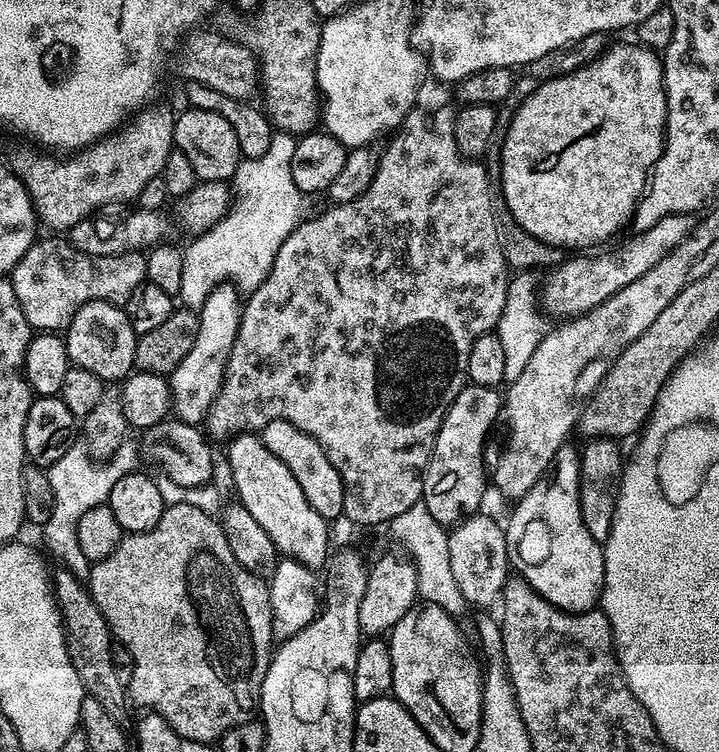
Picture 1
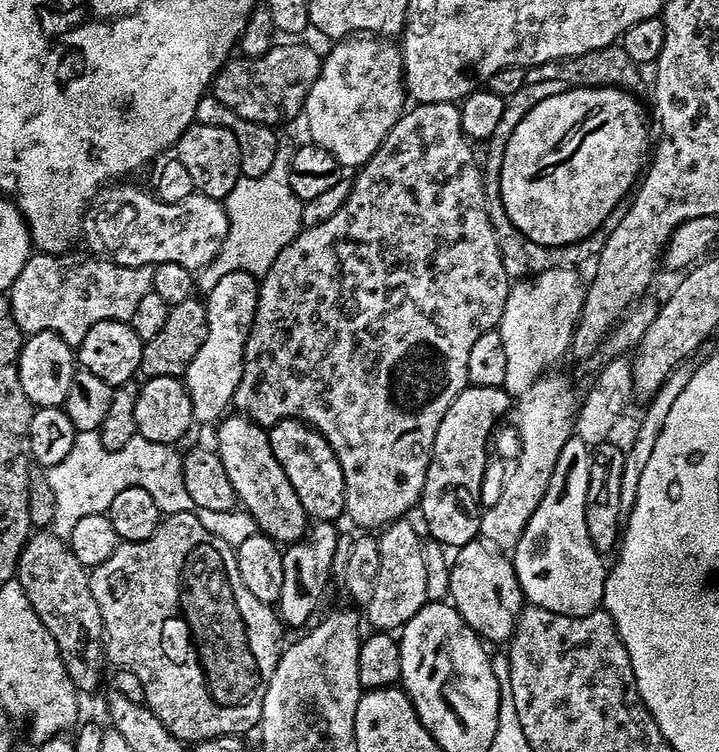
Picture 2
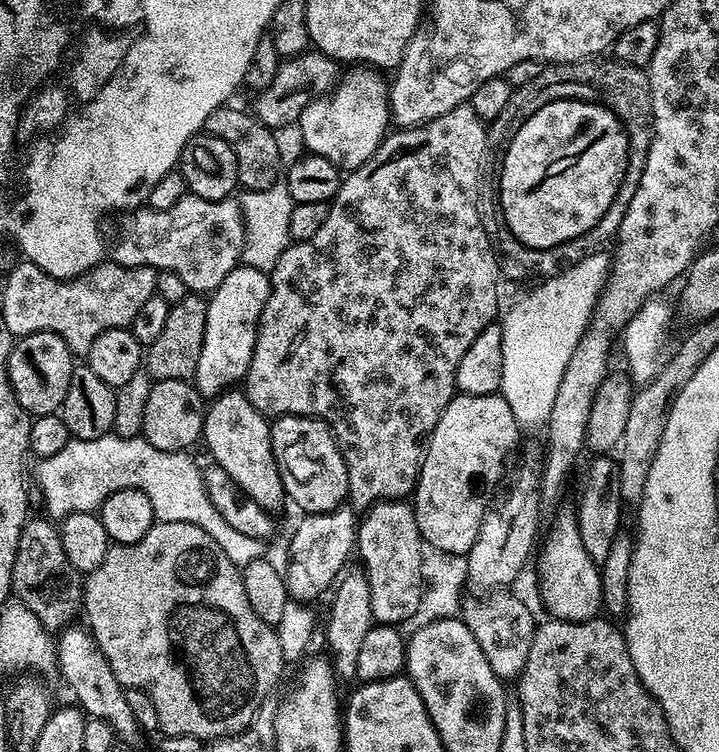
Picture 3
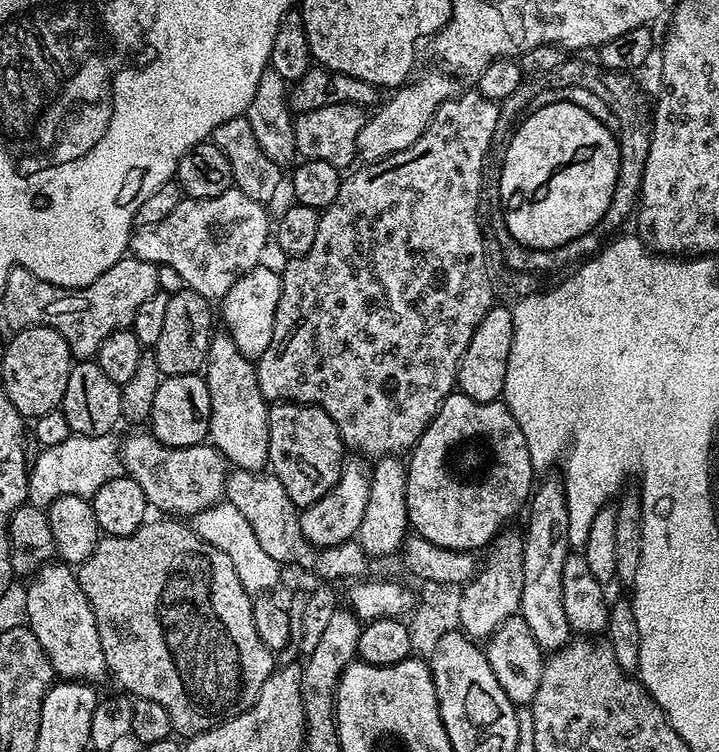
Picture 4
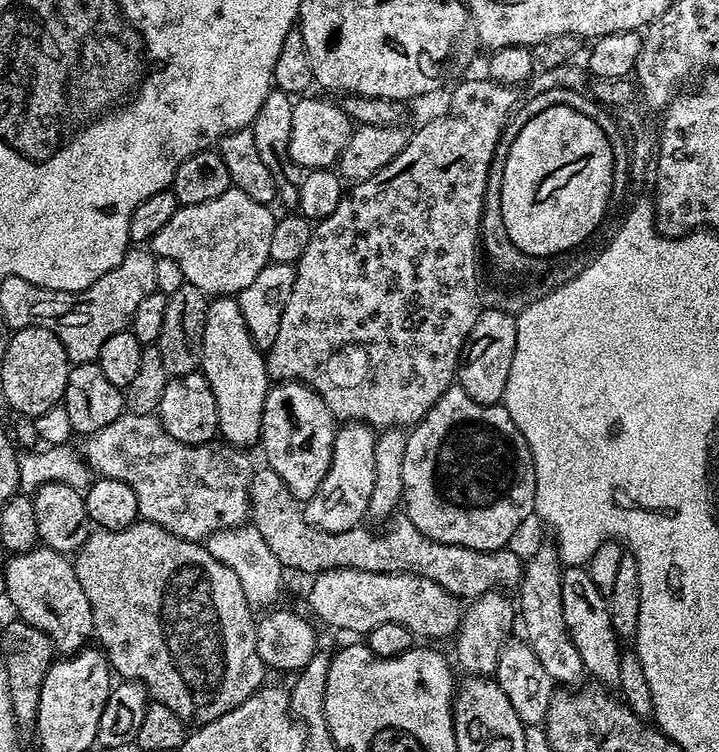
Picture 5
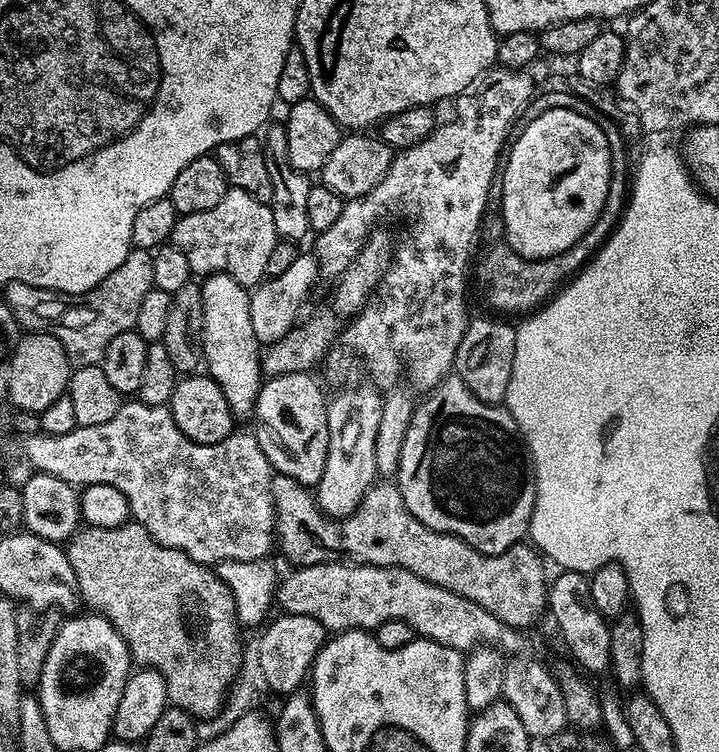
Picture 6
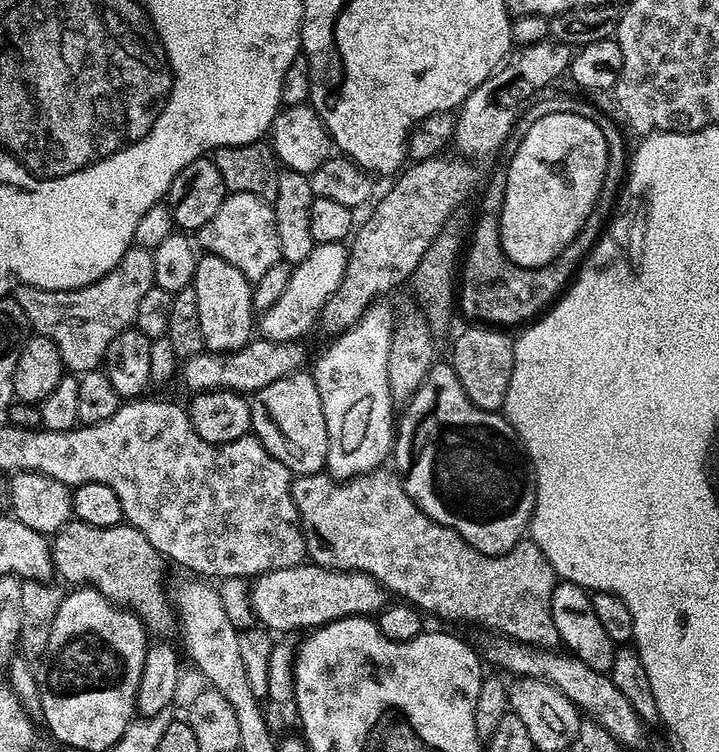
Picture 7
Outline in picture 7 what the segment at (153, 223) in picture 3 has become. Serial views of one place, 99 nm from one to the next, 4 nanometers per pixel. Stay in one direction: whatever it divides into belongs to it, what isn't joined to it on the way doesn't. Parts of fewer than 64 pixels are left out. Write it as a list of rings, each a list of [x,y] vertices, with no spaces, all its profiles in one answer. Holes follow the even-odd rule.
[[[233,192],[225,195],[222,206],[218,206],[218,214],[214,214],[206,226],[195,232],[195,243],[207,255],[221,256],[230,262],[230,266],[238,266],[238,270],[242,270],[249,282],[261,280],[270,266],[281,263],[282,260],[272,207],[269,201],[254,194]]]

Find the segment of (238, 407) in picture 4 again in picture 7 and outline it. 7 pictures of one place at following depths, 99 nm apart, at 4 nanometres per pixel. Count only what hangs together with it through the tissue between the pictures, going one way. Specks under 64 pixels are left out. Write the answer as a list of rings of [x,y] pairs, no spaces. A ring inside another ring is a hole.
[[[201,255],[196,261],[192,289],[198,294],[198,322],[202,325],[205,349],[217,354],[231,354],[244,348],[254,336],[253,285],[221,256]]]

